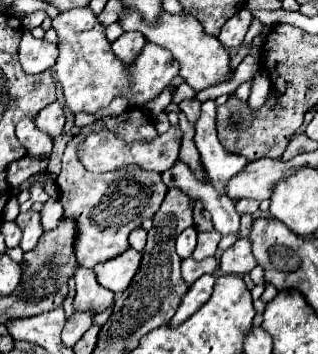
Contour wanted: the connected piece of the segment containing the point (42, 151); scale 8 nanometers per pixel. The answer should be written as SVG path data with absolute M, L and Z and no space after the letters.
M23 118L17 124L17 138L27 150L27 156L39 158L39 160L47 160L51 156L51 150L53 150L51 138L35 128L33 118Z

